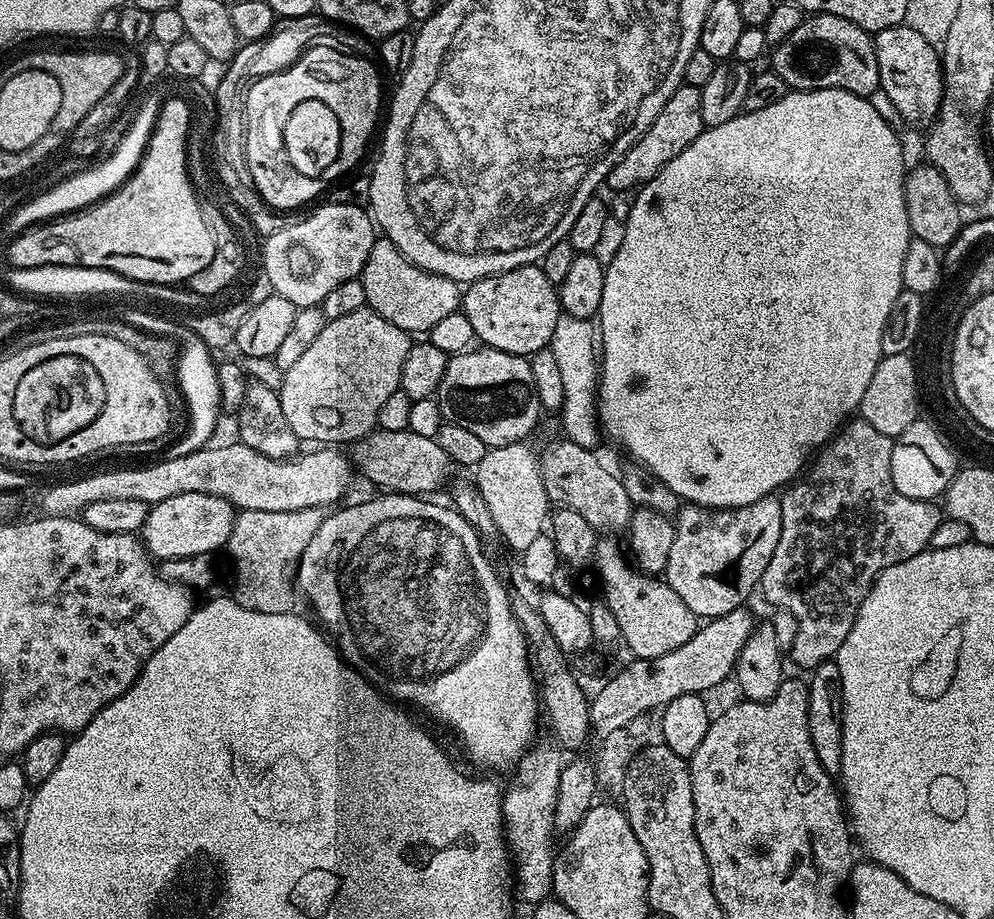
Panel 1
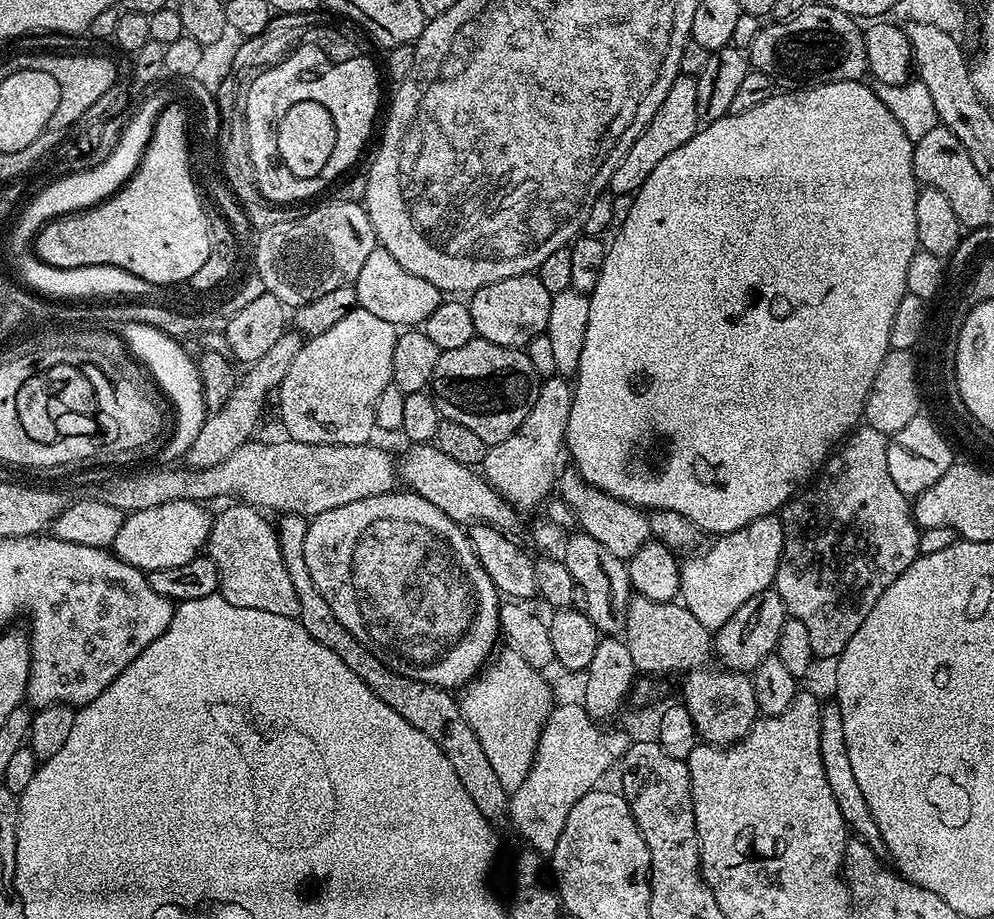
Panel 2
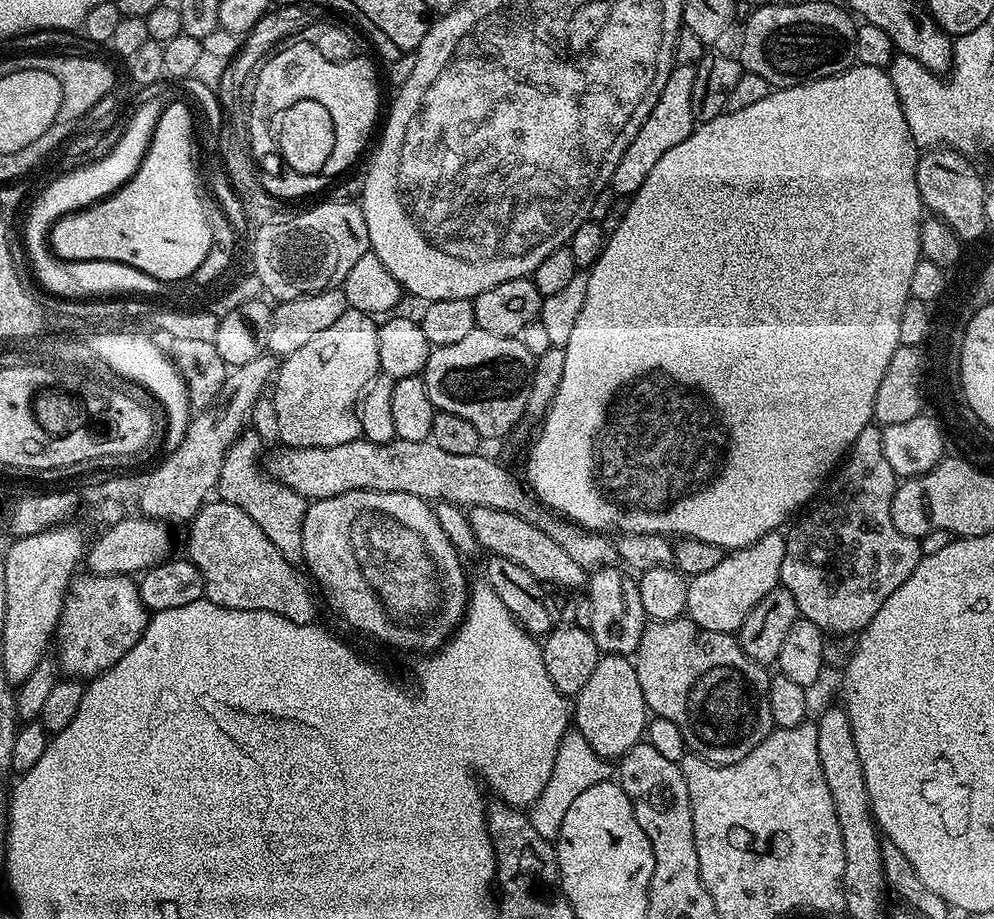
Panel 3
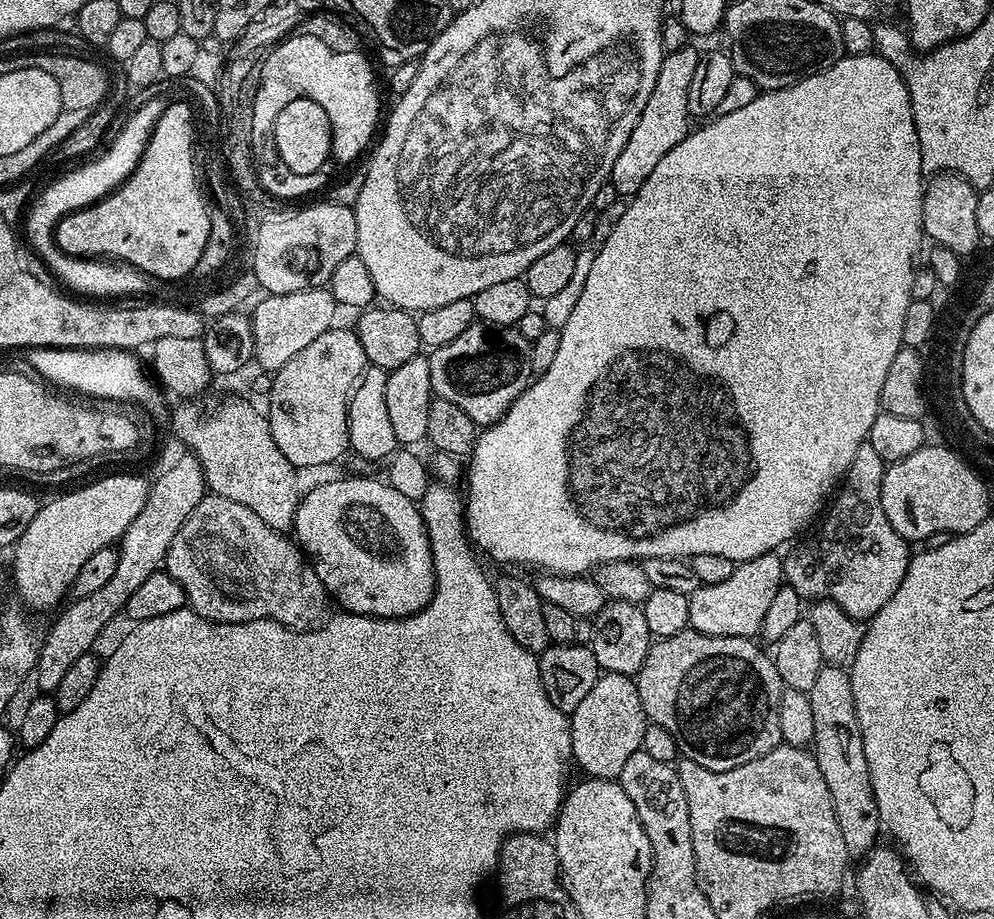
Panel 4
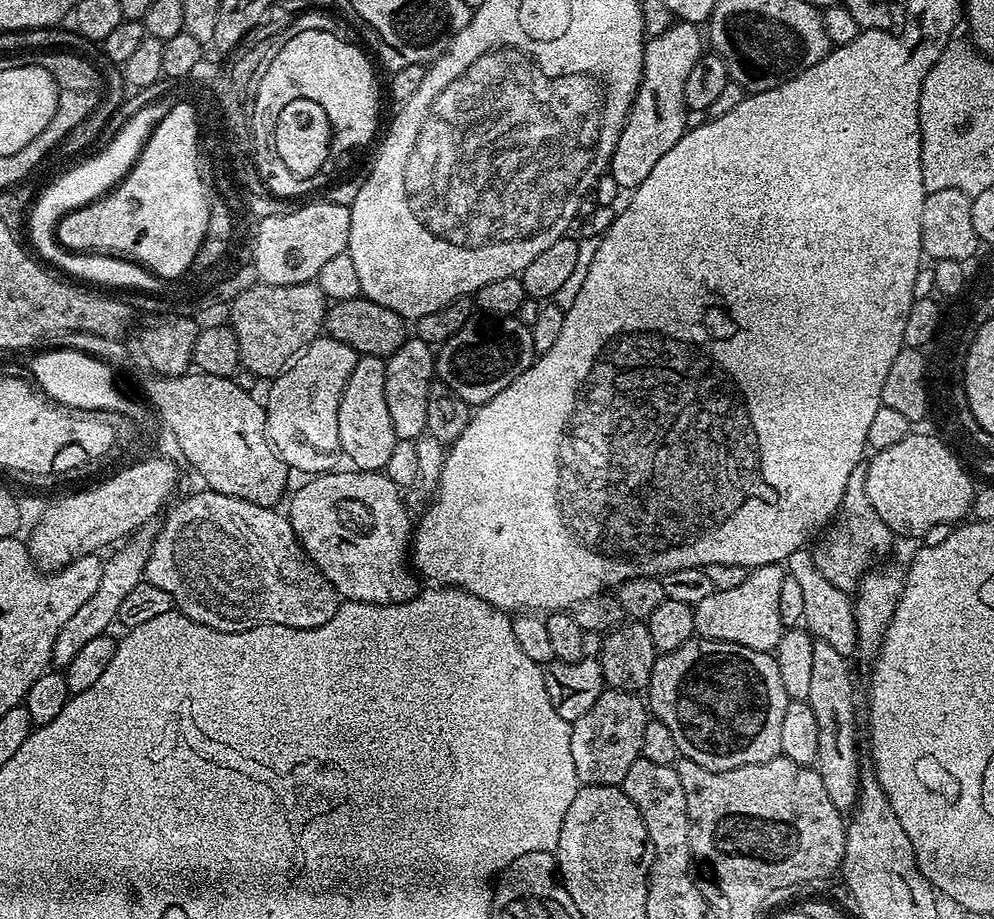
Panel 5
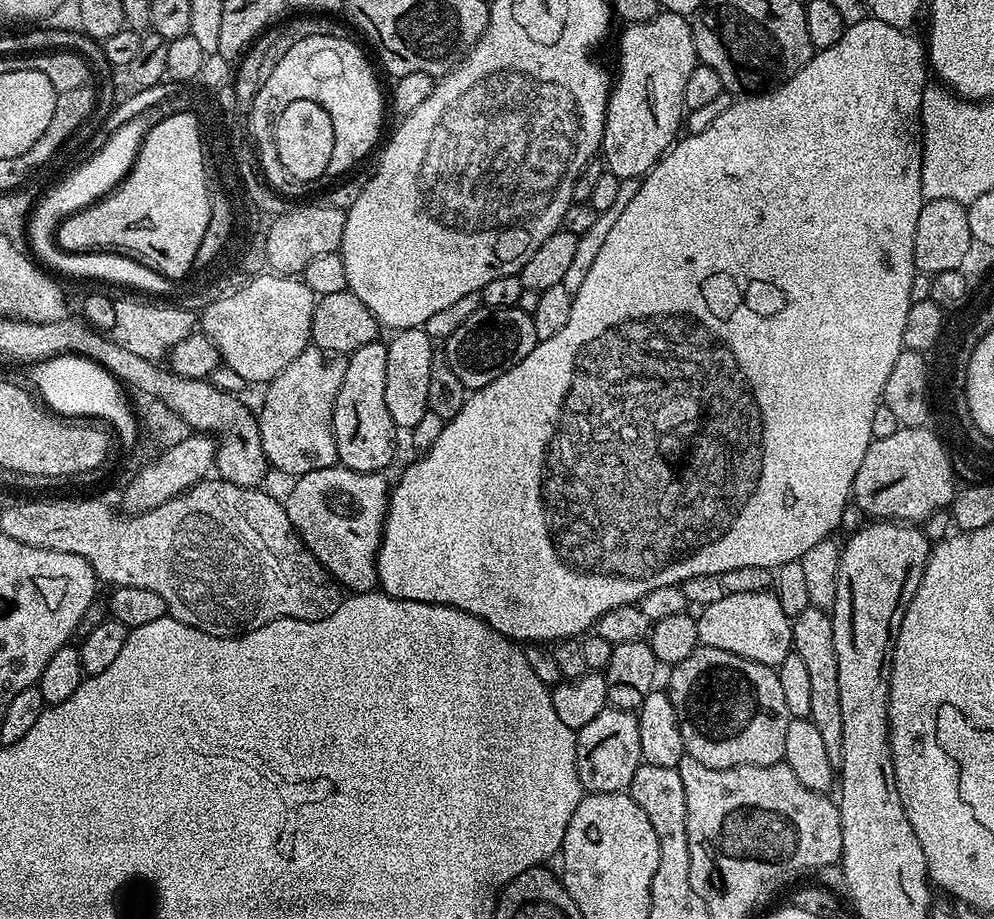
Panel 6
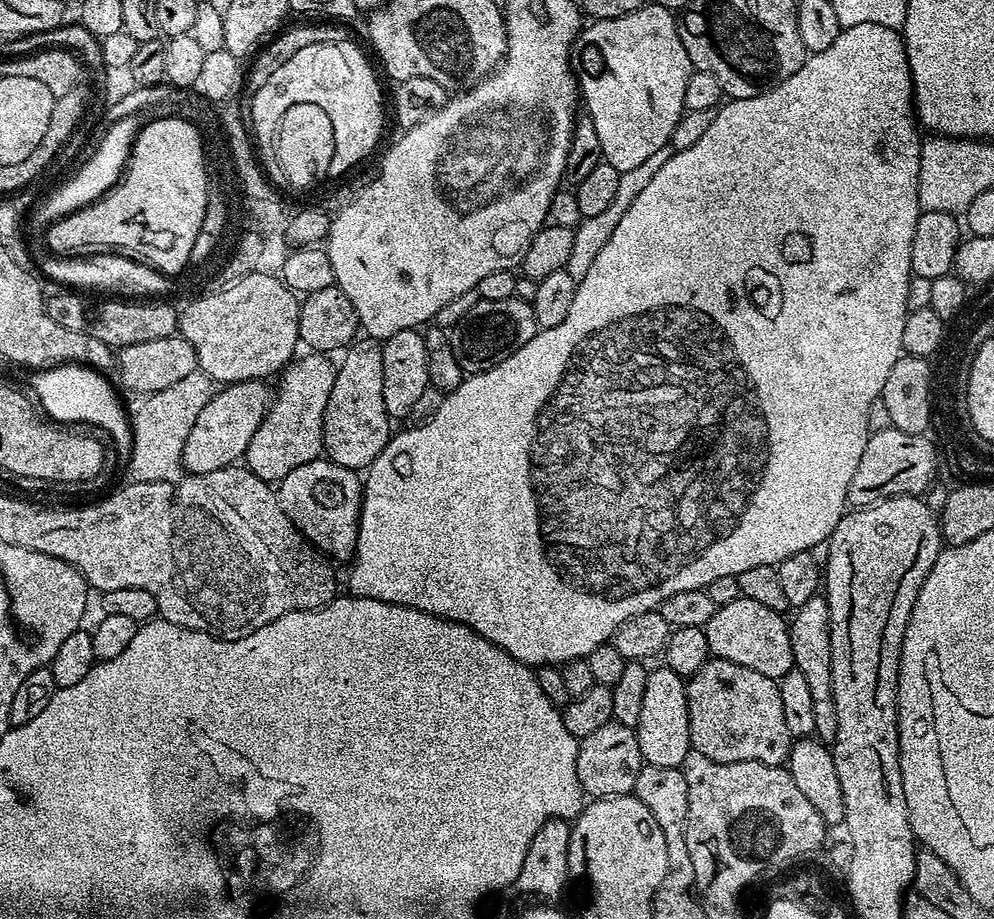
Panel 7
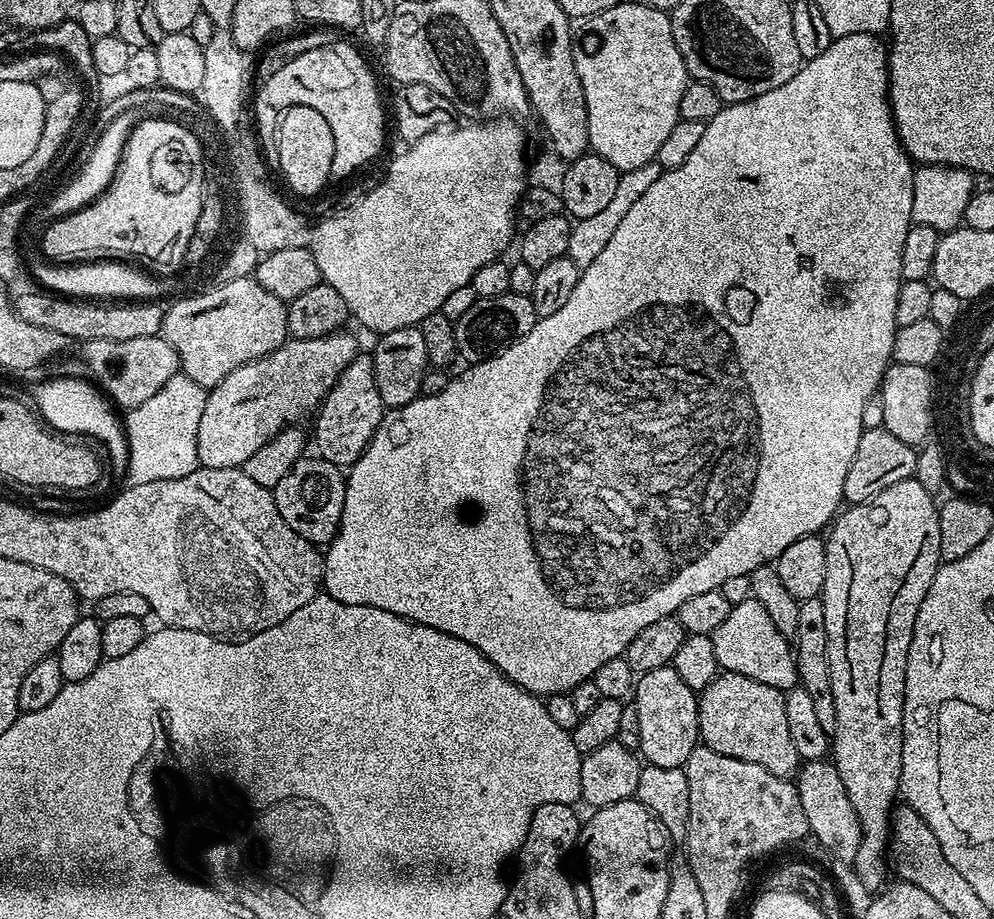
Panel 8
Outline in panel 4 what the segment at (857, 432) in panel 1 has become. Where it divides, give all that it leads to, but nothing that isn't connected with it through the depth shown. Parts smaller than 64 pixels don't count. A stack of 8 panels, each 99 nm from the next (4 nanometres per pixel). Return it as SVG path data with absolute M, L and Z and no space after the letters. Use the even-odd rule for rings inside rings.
M865 443L854 454L854 462L848 467L820 528L820 537L801 552L783 557L784 578L787 587L809 601L833 600L853 617L867 622L872 619L890 598L894 590L902 586L910 559L909 541L890 526L886 510L882 510L882 478L885 460Z

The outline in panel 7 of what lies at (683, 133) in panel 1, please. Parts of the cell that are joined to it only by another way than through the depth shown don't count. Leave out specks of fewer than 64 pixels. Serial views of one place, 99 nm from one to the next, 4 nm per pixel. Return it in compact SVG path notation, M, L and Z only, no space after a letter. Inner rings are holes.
M646 2L638 10L630 14L622 14L622 18L606 18L605 20L592 20L591 23L581 31L578 40L578 60L580 56L580 68L578 64L578 90L582 95L582 100L588 103L586 114L593 120L595 133L598 134L598 145L601 146L603 163L614 166L614 170L620 173L626 170L634 170L645 158L650 158L650 154L658 154L658 150L669 147L674 126L678 126L680 117L684 115L684 99L686 98L686 82L690 82L693 74L693 66L690 58L686 54L686 46L682 46L680 37L680 25L678 16L673 9L663 8L655 2Z

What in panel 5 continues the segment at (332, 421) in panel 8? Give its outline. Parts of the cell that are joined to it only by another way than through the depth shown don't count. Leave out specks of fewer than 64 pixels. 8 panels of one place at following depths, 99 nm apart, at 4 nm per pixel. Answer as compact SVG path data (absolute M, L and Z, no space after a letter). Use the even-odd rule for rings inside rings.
M360 356L354 370L346 382L346 390L342 394L342 402L338 406L338 442L341 453L346 457L353 469L361 472L379 472L387 469L392 455L396 452L398 441L394 434L394 425L390 423L390 410L386 406L386 363L378 356Z

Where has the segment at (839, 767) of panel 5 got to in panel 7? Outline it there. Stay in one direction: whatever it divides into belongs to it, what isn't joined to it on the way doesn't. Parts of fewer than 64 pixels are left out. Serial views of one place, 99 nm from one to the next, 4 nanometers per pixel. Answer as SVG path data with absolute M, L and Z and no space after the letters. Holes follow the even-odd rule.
M818 594L814 598L808 599L807 602L802 602L802 606L794 609L788 626L795 671L801 672L806 677L806 683L810 686L810 694L814 701L815 735L825 742L835 740L838 734L838 714L834 706L834 690L832 689L829 622L830 610L827 599Z

